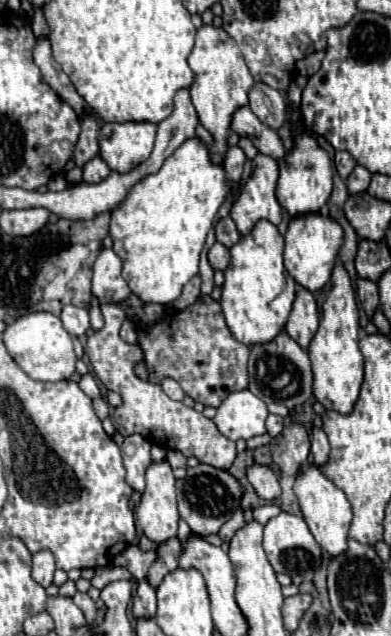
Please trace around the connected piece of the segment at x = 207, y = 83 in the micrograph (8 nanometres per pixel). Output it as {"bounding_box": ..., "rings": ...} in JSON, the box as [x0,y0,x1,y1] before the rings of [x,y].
{"bounding_box":[189,25,253,153],"rings":[[[203,25],[197,31],[195,47],[189,55],[189,65],[195,73],[195,81],[189,87],[191,101],[197,109],[201,125],[215,137],[215,143],[211,145],[211,149],[219,153],[219,149],[227,149],[227,133],[229,133],[229,125],[235,109],[247,105],[247,93],[253,85],[253,77],[245,65],[245,59],[235,39],[229,37],[223,27],[213,27],[213,25]]]}

